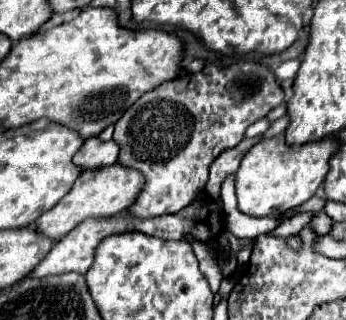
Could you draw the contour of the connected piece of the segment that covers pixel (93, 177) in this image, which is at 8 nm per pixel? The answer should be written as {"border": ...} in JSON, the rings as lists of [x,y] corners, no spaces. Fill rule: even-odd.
{"border":[[[121,164],[85,170],[79,176],[79,180],[75,182],[75,186],[71,188],[71,192],[59,204],[55,204],[55,208],[51,208],[51,212],[43,214],[35,222],[35,228],[43,236],[57,240],[57,238],[69,234],[79,222],[83,222],[87,218],[99,218],[99,216],[111,216],[111,214],[115,216],[115,214],[127,210],[131,206],[131,202],[139,196],[143,186],[145,186],[145,176],[139,170],[125,168]]]}

